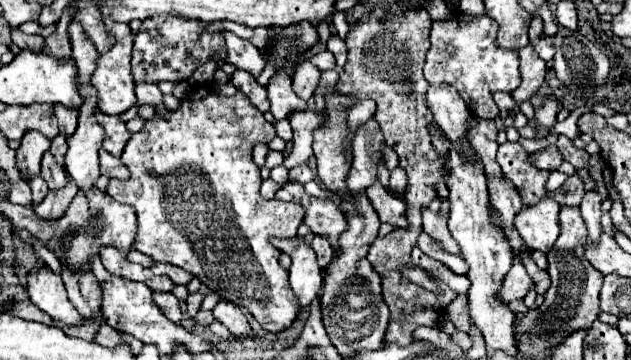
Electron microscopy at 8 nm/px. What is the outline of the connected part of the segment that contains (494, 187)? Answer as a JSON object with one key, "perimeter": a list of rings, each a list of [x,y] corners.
{"perimeter":[[[487,176],[487,186],[489,186],[489,196],[491,196],[491,206],[501,214],[503,228],[509,236],[511,246],[515,250],[525,250],[521,236],[517,234],[517,228],[513,226],[513,216],[523,206],[521,196],[517,194],[517,188],[505,176]]]}

